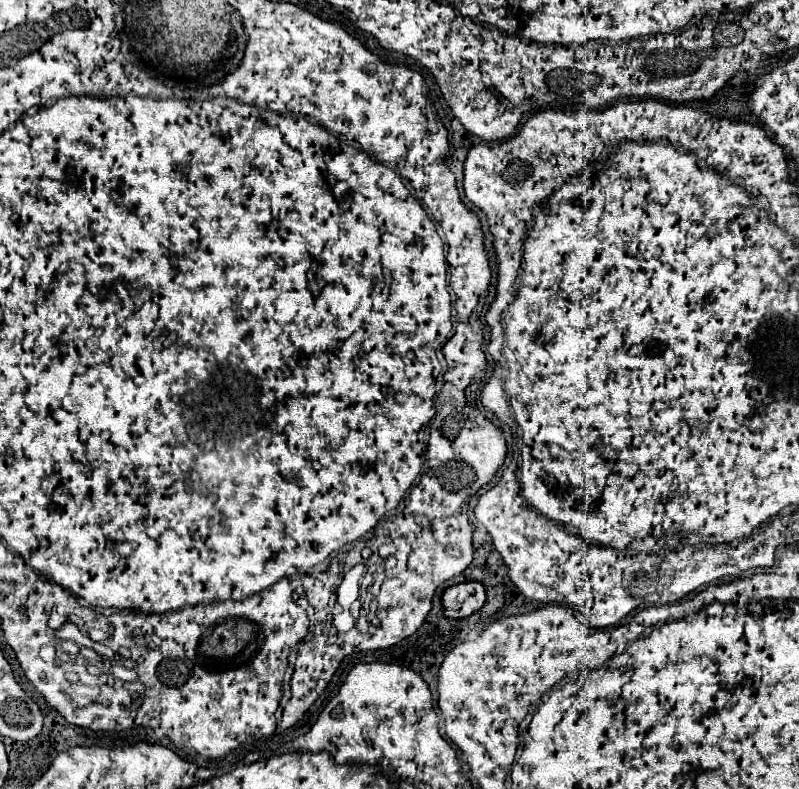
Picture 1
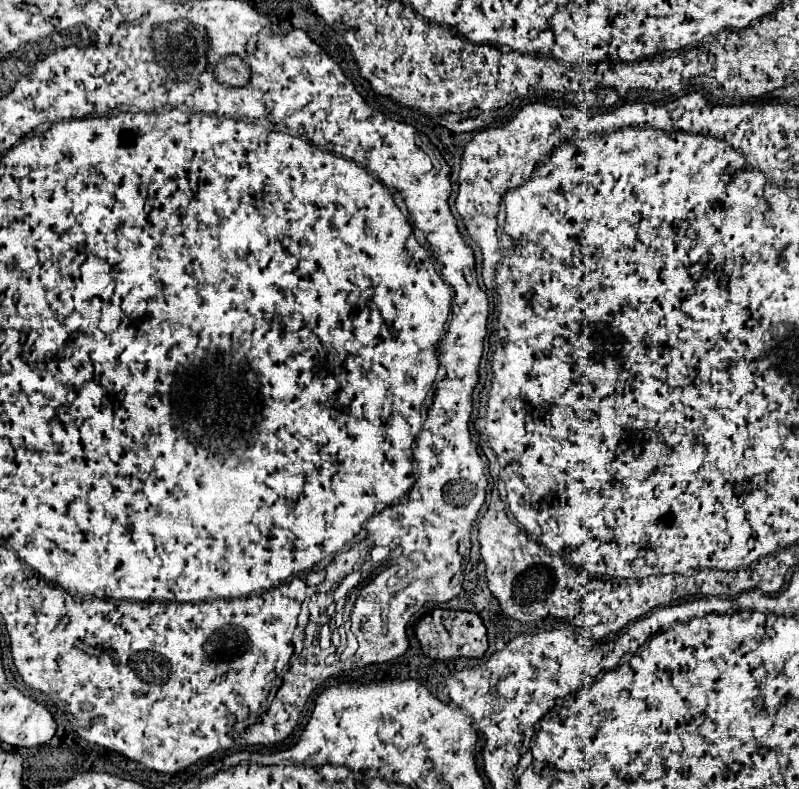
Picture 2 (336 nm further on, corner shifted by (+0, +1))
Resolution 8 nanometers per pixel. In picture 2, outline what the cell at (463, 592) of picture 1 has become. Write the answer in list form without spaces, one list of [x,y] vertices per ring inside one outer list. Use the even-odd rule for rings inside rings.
[[[436,608],[418,620],[414,630],[420,640],[422,652],[438,660],[448,660],[448,658],[458,658],[458,656],[480,658],[488,648],[488,638],[486,638],[486,628],[484,628],[482,618],[476,612],[468,612],[468,610]]]

